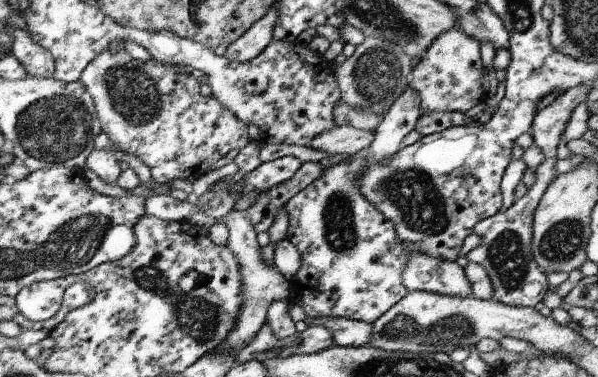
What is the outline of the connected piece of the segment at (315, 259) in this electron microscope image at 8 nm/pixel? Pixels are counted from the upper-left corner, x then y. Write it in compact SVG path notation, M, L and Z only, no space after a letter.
M407 85L379 122L369 146L325 168L316 180L285 204L288 220L285 239L301 256L301 266L292 280L305 291L300 307L307 317L342 317L371 325L408 294L401 284L407 258L393 222L383 218L381 212L361 196L357 178L371 164L391 158L419 116L419 96Z

